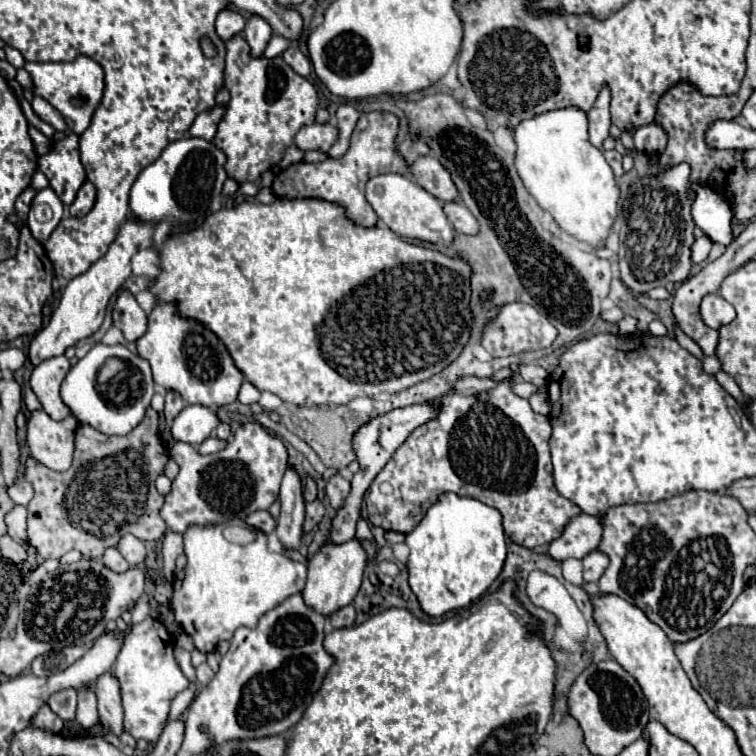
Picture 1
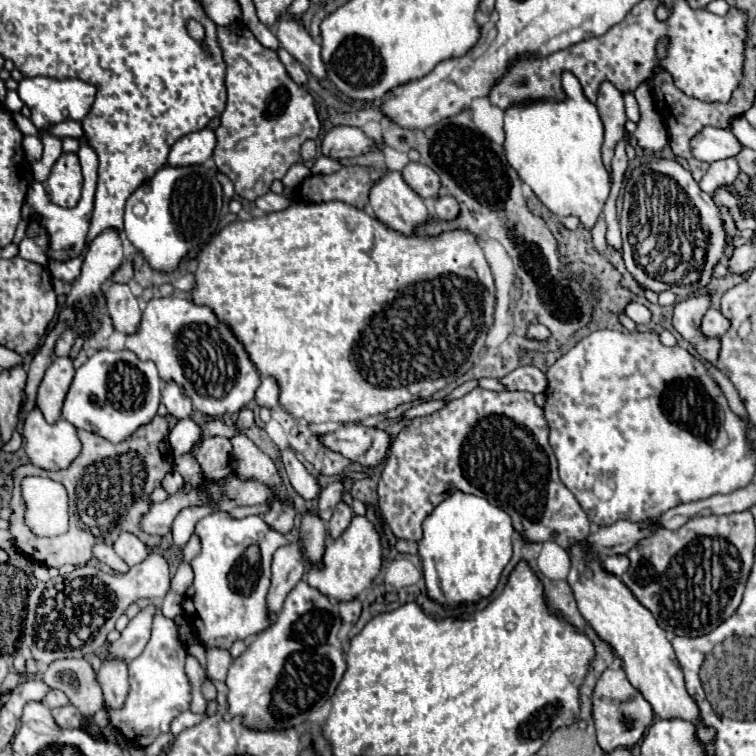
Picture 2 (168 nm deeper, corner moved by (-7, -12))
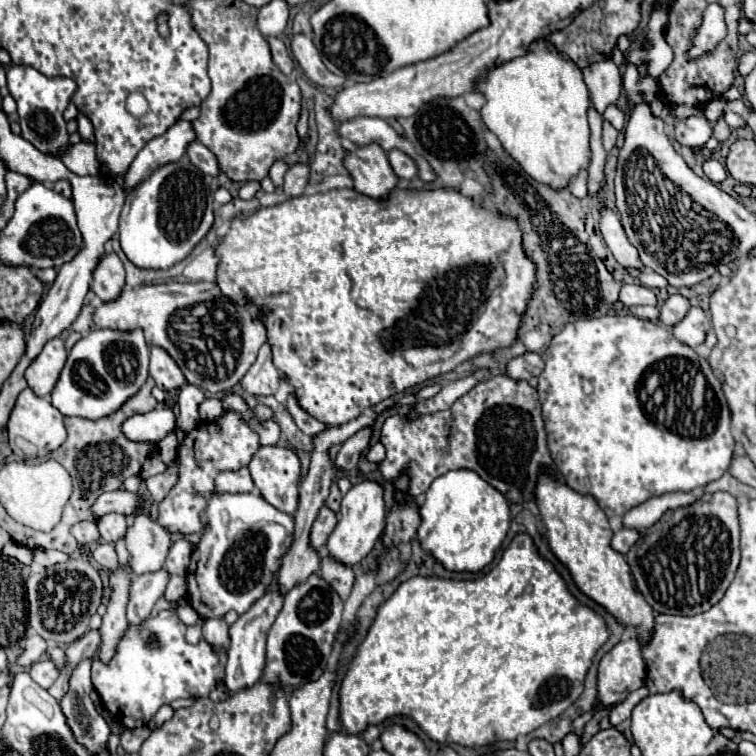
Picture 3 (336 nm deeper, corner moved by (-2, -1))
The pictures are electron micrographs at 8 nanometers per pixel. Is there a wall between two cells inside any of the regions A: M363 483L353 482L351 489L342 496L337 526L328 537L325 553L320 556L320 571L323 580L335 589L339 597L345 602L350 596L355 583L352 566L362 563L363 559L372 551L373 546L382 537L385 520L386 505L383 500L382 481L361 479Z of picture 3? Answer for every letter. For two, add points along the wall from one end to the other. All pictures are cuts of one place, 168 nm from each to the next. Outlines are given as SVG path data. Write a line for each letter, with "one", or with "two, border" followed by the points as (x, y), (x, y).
A: two, border (325, 552), (344, 564), (351, 566)

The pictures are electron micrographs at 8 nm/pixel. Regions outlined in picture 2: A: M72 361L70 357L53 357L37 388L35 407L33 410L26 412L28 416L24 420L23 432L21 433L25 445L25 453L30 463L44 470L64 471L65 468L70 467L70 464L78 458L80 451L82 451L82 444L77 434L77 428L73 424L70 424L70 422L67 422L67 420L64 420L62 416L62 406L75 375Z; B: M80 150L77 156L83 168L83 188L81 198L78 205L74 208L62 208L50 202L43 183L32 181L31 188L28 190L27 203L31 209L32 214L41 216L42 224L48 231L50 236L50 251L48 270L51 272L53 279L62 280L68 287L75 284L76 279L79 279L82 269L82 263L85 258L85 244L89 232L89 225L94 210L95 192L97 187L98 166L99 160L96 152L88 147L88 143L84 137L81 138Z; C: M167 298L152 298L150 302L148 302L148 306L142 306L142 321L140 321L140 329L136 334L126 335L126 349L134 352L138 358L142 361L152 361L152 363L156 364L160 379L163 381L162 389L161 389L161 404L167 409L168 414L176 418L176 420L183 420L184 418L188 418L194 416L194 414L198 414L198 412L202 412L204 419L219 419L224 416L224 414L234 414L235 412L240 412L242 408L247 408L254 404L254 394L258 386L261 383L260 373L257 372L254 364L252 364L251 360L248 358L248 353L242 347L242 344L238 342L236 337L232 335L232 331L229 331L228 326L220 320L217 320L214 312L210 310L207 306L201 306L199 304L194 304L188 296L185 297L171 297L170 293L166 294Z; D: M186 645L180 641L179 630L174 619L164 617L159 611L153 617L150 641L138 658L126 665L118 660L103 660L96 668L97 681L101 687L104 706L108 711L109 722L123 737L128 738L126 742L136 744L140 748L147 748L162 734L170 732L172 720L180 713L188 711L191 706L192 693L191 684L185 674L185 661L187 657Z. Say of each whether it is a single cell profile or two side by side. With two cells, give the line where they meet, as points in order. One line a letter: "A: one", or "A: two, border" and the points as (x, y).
A: two, border (35, 407), (51, 424), (62, 419)
B: two, border (83, 252), (63, 260), (49, 259)
C: two, border (163, 383), (165, 381), (177, 383), (189, 398), (194, 413)
D: two, border (127, 665), (128, 691), (125, 701), (121, 707), (107, 710)

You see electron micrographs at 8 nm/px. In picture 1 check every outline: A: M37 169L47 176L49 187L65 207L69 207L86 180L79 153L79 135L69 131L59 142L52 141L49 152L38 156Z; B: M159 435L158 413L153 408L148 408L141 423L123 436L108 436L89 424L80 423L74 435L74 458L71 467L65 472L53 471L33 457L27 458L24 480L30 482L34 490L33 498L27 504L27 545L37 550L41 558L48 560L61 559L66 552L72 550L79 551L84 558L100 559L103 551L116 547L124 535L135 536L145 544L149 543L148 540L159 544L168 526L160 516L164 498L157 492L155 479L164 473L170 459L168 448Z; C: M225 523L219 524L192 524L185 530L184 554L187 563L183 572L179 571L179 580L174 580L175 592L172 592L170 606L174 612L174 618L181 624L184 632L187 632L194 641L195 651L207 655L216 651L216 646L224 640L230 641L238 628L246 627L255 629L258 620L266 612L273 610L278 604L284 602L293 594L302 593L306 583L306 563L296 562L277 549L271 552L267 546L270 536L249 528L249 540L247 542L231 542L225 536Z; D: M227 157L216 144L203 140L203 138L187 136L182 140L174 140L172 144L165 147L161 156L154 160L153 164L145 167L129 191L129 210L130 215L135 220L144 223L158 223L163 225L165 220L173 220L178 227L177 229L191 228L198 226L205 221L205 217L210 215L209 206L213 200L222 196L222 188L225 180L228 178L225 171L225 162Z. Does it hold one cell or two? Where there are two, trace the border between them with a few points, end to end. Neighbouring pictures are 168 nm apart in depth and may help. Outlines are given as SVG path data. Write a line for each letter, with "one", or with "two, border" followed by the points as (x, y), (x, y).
A: one
B: one
C: one
D: one

